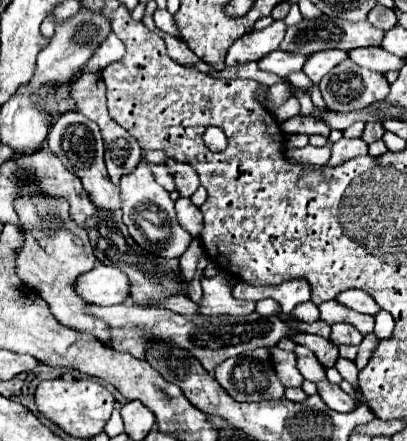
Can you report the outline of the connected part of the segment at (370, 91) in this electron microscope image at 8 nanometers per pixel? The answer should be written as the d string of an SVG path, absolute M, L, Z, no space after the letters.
M351 59L333 67L321 79L319 89L331 111L357 111L389 95L389 83L383 73L357 67Z

